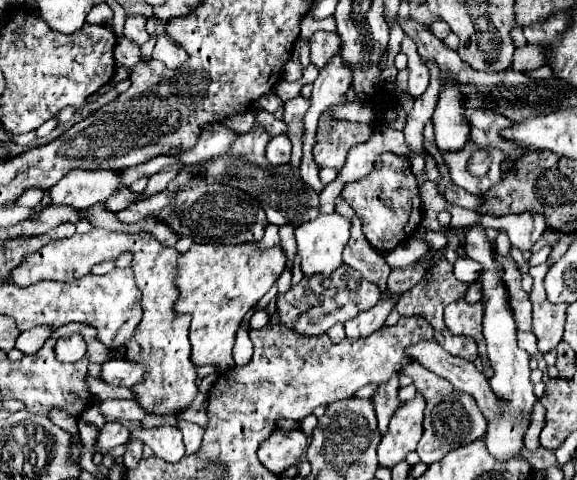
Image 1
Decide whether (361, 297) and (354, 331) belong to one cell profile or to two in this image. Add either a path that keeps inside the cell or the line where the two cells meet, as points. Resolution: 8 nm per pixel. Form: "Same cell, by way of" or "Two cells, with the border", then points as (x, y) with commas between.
Two cells, with the border (344, 324), (349, 319), (356, 317), (360, 312), (365, 312), (367, 309), (372, 309), (375, 305), (378, 305), (382, 292)

